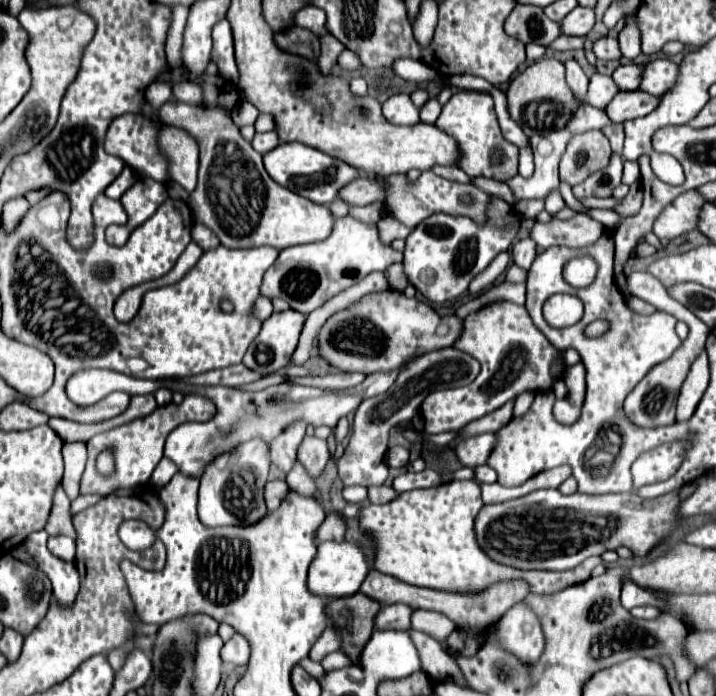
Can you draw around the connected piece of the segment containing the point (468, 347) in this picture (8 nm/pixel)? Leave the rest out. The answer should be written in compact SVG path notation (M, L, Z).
M495 303L495 307L487 307L487 311L479 315L465 317L463 325L463 335L455 341L455 347L479 359L481 373L465 387L433 391L425 397L421 415L429 435L463 429L467 423L499 409L523 391L547 391L553 383L549 367L557 355L557 349L533 325L525 307L515 307L515 303Z

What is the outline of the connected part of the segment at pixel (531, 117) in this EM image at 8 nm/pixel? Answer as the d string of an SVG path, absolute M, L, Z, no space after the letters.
M547 57L535 61L511 81L507 89L507 103L511 119L523 129L527 137L547 135L549 131L563 129L573 119L573 113L579 109L579 101L575 99L571 87L565 81L563 63Z

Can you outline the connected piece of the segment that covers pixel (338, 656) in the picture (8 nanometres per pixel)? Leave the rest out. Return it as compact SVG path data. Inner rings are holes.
M335 651L323 661L325 671L337 671L337 669L343 669L343 667L349 667L349 665L351 665L351 659L343 651Z

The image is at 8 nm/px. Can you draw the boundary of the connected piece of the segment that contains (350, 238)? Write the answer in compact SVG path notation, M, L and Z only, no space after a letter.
M341 217L335 221L335 231L325 241L287 247L279 253L277 263L267 271L261 285L261 295L285 299L291 309L309 315L325 301L359 283L373 271L385 273L389 265L401 263L403 255L379 239L379 231L371 223L363 223L355 217Z

